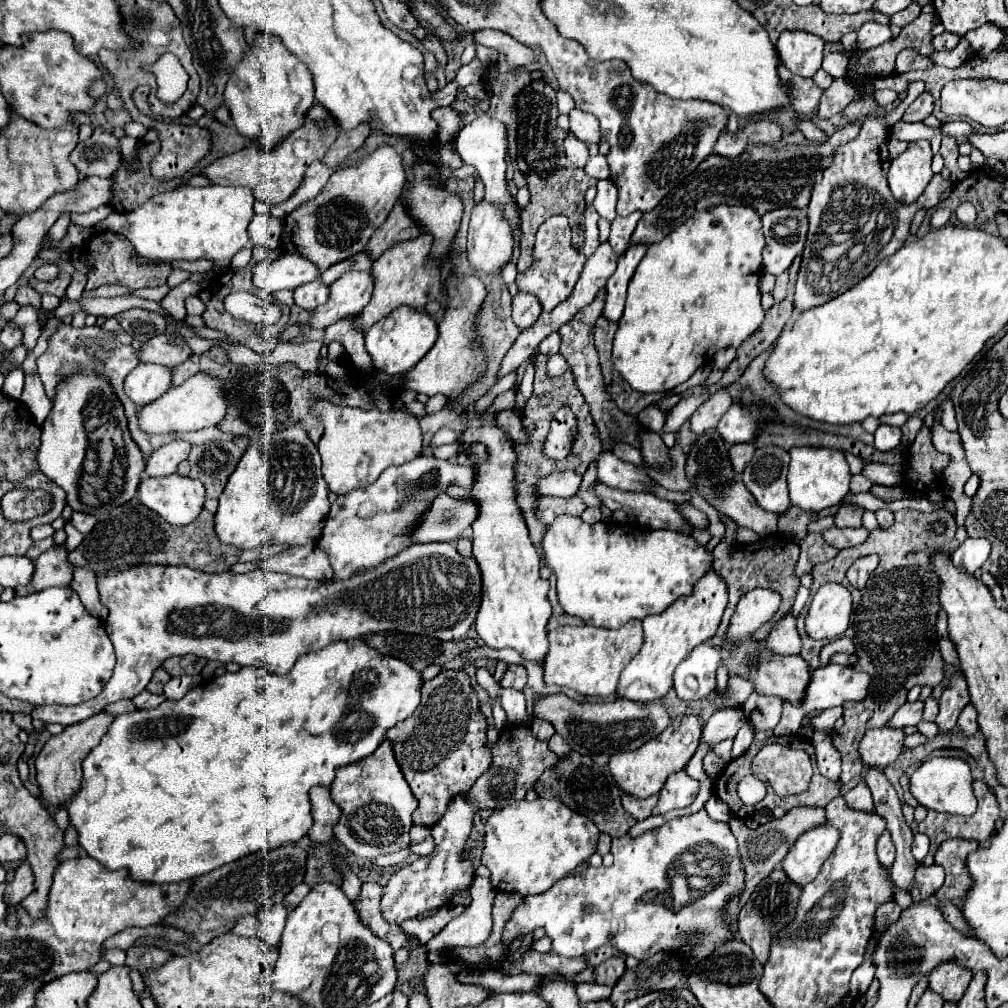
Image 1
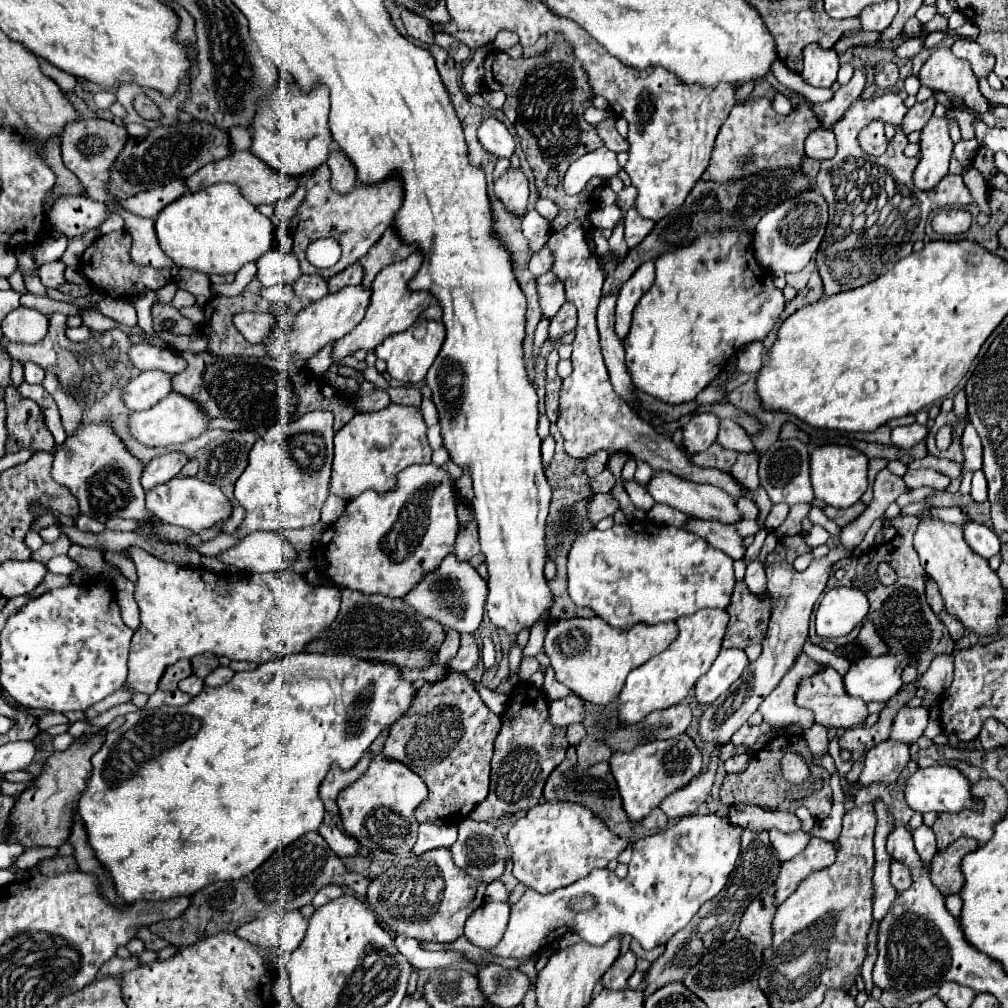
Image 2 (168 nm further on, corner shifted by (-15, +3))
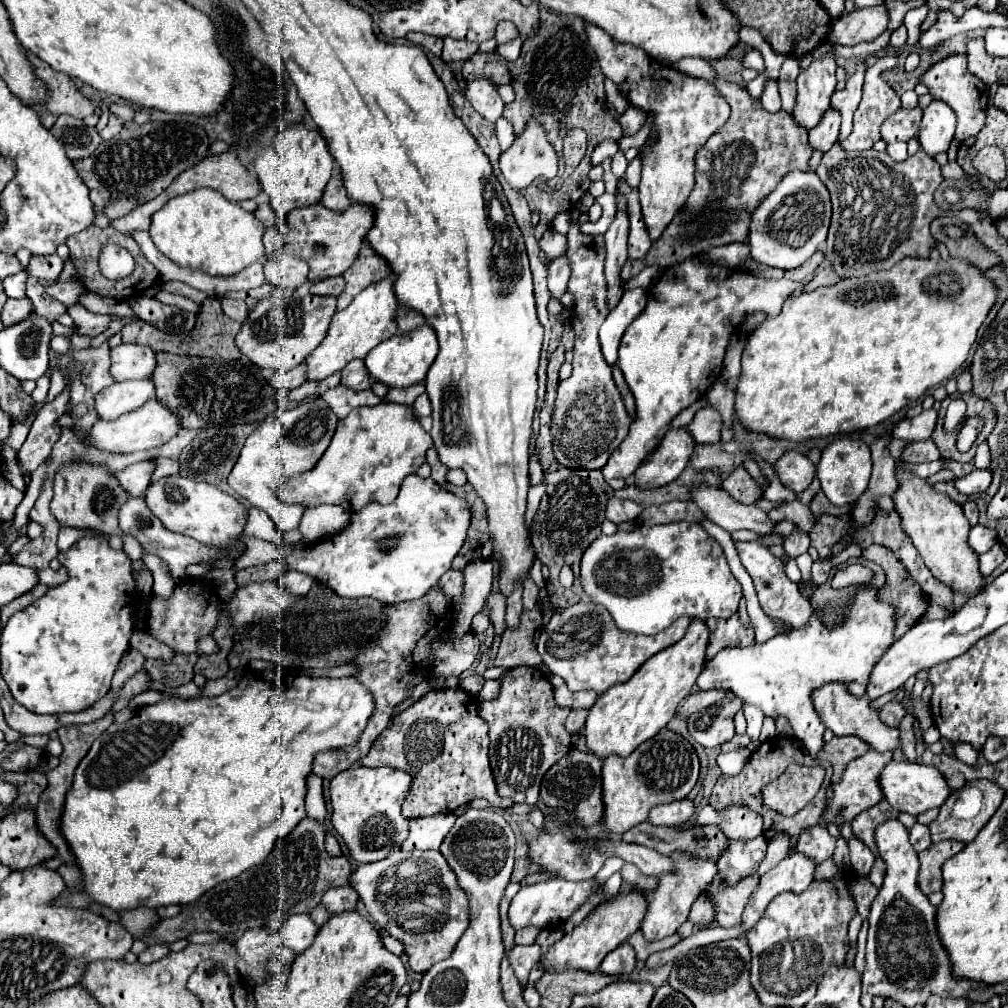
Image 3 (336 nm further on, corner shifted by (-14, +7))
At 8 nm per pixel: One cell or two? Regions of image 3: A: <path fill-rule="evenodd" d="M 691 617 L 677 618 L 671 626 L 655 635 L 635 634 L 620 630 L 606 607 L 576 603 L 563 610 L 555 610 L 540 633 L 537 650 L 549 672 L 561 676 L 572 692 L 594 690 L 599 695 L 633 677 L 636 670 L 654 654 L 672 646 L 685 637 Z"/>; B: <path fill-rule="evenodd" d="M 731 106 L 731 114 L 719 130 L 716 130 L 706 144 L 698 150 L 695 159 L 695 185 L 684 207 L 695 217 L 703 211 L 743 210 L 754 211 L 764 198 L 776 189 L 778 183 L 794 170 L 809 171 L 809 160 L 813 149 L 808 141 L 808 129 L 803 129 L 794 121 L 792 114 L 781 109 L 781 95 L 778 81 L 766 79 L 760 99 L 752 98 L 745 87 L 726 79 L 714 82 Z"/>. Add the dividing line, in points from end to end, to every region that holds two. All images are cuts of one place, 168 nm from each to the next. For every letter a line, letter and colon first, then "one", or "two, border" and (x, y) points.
A: one
B: two, border (760, 99), (761, 105), (767, 111), (774, 112), (780, 109)

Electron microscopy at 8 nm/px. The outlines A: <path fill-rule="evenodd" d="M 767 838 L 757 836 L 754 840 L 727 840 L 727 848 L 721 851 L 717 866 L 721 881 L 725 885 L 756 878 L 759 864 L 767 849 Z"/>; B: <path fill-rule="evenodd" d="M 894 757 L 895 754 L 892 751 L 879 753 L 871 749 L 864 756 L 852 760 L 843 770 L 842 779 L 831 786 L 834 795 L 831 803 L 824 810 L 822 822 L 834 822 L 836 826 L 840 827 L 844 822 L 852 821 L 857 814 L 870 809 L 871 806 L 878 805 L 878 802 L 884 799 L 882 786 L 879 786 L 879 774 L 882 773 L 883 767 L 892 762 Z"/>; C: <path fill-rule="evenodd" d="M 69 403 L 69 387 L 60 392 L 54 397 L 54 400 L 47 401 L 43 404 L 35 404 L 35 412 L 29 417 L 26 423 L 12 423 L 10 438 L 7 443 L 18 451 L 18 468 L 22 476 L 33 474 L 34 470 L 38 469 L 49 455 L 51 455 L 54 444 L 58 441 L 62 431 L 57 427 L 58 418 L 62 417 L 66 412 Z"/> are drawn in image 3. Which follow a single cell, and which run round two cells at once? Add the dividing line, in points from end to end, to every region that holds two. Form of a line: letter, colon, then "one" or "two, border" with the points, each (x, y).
A: one
B: one
C: two, border (43, 404), (35, 413), (27, 435), (18, 451)

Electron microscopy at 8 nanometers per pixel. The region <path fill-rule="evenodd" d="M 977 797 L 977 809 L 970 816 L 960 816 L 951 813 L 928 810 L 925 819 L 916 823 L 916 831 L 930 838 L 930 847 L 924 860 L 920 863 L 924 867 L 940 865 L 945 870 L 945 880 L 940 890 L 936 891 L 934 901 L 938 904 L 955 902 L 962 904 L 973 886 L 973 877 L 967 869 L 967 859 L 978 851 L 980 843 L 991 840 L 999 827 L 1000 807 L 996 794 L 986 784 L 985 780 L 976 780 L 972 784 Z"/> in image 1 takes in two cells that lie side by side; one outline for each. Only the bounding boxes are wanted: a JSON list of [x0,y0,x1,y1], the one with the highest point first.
[[916,780,1000,867],[934,839,981,904]]

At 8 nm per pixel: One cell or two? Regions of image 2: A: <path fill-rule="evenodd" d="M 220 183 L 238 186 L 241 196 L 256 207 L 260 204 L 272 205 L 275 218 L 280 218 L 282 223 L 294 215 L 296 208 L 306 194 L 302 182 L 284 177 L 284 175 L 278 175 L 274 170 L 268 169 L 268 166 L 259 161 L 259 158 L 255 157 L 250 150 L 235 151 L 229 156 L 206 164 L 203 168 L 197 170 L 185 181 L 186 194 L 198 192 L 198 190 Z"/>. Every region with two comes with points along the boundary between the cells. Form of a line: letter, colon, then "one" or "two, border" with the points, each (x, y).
A: two, border (301, 183), (287, 198), (278, 199), (271, 204)

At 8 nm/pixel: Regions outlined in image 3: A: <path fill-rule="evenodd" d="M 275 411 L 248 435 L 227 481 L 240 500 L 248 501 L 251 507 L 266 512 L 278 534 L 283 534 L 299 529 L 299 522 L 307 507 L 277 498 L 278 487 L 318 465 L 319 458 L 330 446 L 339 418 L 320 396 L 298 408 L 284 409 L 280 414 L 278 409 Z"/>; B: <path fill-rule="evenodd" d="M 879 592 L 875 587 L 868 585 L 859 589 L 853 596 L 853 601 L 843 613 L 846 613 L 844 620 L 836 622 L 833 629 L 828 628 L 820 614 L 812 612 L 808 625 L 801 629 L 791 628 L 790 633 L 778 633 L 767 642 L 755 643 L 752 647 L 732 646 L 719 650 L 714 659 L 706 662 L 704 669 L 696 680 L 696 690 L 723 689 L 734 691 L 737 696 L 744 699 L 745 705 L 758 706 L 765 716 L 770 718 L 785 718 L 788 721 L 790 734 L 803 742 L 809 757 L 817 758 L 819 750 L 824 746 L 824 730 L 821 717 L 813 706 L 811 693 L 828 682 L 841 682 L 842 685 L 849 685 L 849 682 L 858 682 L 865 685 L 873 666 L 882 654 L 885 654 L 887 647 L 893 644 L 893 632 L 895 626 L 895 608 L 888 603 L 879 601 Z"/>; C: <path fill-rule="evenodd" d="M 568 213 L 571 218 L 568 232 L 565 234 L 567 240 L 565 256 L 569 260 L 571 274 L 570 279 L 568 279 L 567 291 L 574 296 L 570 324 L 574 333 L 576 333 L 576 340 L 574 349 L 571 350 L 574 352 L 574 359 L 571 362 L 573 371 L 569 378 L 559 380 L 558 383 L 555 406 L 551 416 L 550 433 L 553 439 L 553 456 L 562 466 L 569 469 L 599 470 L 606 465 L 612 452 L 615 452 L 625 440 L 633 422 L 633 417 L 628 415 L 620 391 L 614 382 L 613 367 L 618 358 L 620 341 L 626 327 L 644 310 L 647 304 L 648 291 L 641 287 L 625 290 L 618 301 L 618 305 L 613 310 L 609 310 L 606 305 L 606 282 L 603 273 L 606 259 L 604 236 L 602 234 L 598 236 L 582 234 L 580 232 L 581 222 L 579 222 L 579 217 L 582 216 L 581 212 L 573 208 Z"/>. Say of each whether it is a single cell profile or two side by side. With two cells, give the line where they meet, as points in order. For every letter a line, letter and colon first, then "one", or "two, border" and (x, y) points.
A: one
B: one
C: two, border (609, 310), (599, 325), (598, 344), (601, 348), (602, 356), (613, 366)

